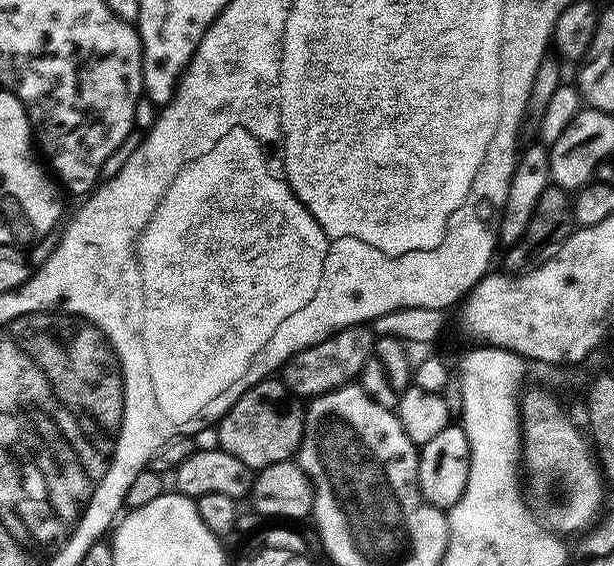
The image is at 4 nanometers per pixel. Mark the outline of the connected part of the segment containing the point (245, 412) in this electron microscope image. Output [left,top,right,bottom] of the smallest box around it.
[219,377,304,469]

